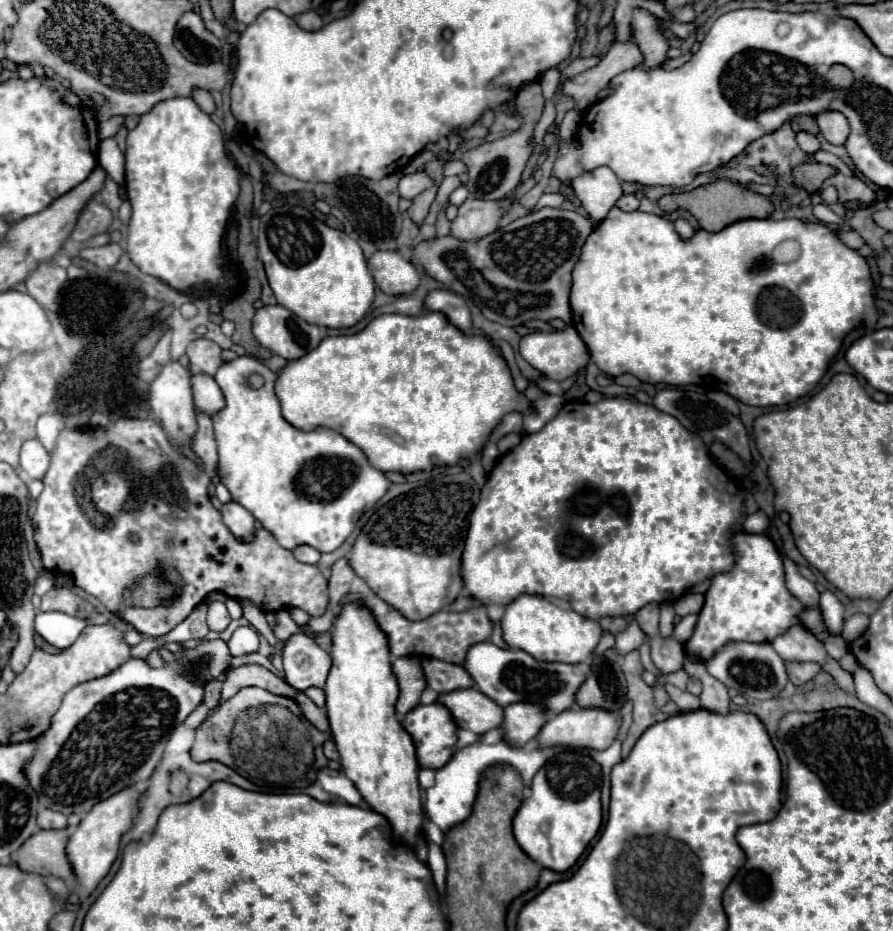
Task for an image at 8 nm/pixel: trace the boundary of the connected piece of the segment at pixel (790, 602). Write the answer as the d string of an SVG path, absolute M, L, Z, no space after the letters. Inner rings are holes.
M738 532L734 536L734 554L734 568L712 578L696 630L686 644L686 652L696 654L702 660L708 660L730 640L772 642L790 626L800 624L798 614L806 610L806 606L788 592L784 582L782 556L766 534Z

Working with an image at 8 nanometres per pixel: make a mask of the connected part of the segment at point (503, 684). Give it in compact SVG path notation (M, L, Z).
M492 642L474 644L468 650L464 668L476 682L476 688L492 698L500 706L508 706L514 702L538 704L544 708L546 716L560 714L576 706L576 690L588 678L590 664L560 664L560 662L538 662L528 652L518 648L498 648Z

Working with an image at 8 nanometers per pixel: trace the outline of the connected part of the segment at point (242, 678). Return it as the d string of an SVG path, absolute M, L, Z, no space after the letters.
M244 664L244 666L230 666L226 670L224 682L222 682L222 702L232 698L240 688L246 688L246 686L258 686L272 694L280 694L288 698L294 698L298 694L294 686L288 686L284 678L276 676L268 668L258 664Z

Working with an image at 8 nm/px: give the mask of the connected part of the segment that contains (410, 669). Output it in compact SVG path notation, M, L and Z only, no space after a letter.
M414 656L396 658L392 664L392 670L400 684L400 698L396 702L396 712L400 716L406 716L414 706L420 704L420 696L426 688L422 662L420 658L414 658Z

